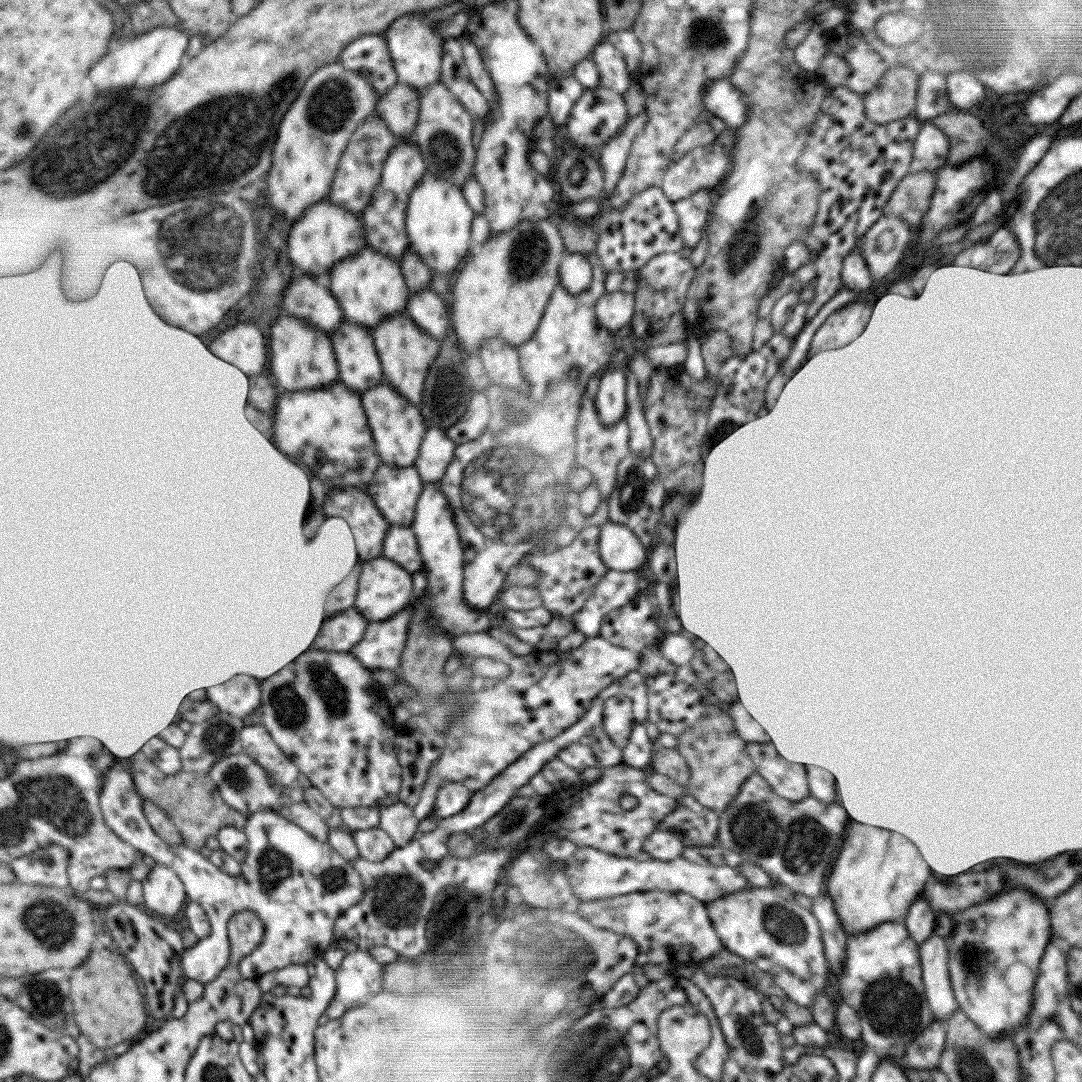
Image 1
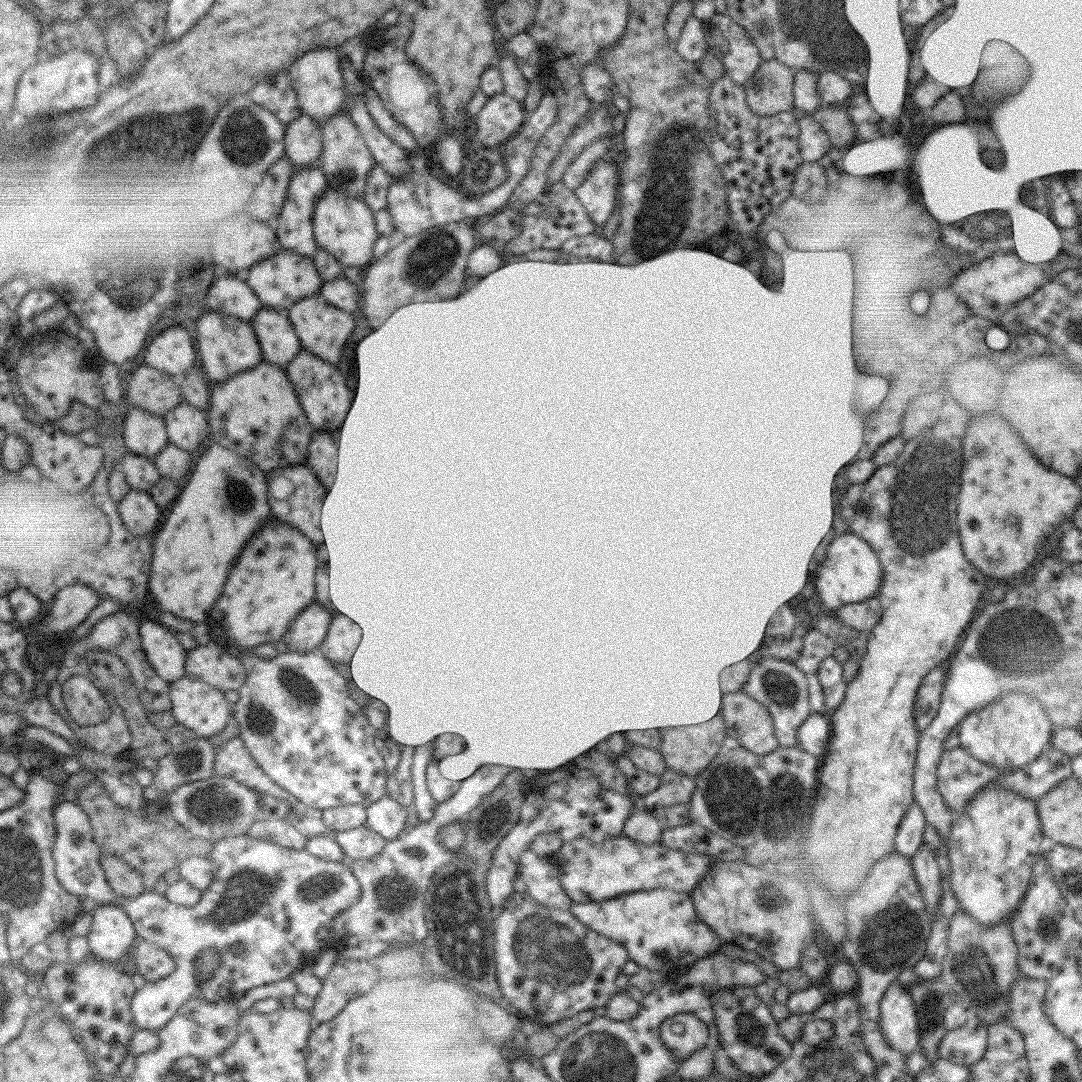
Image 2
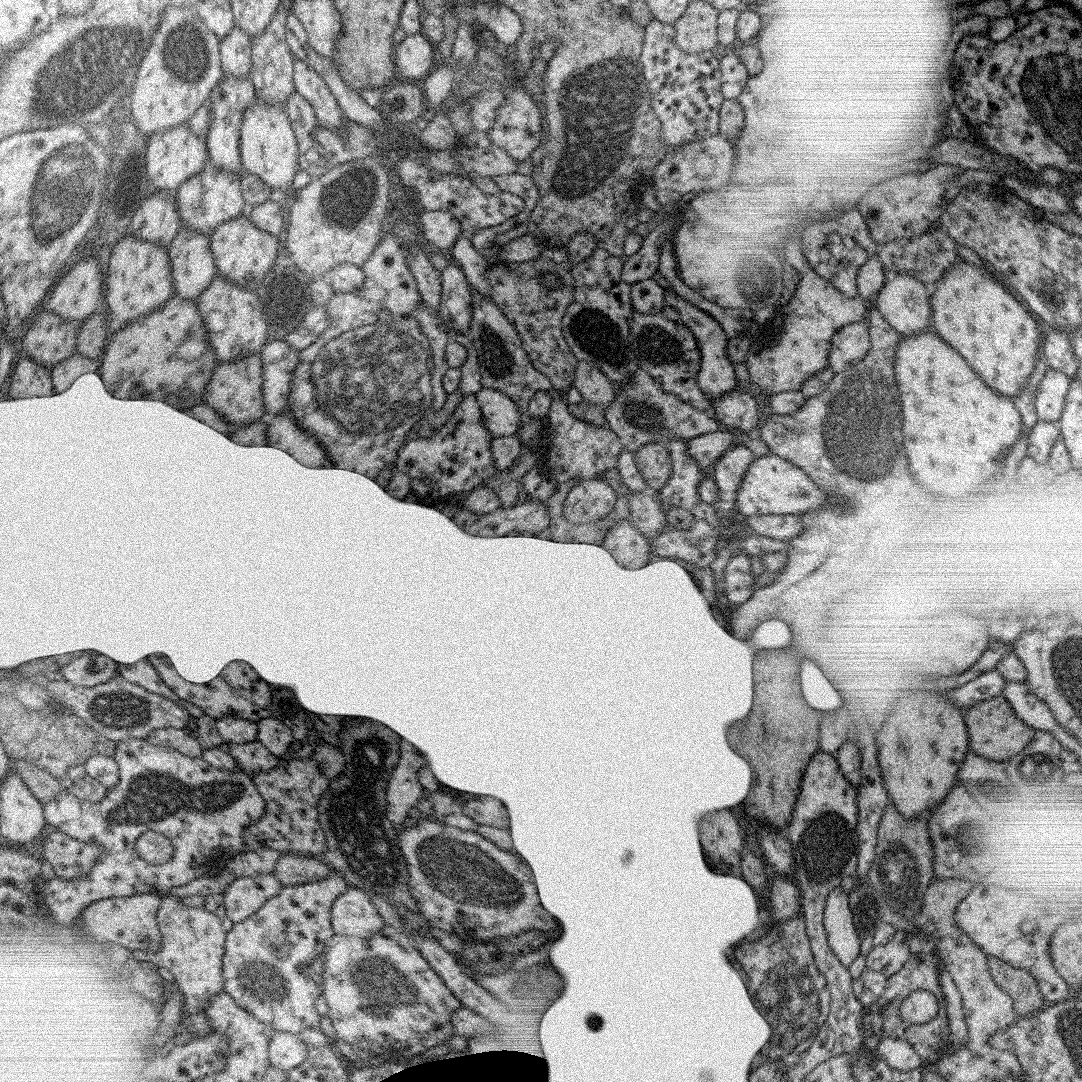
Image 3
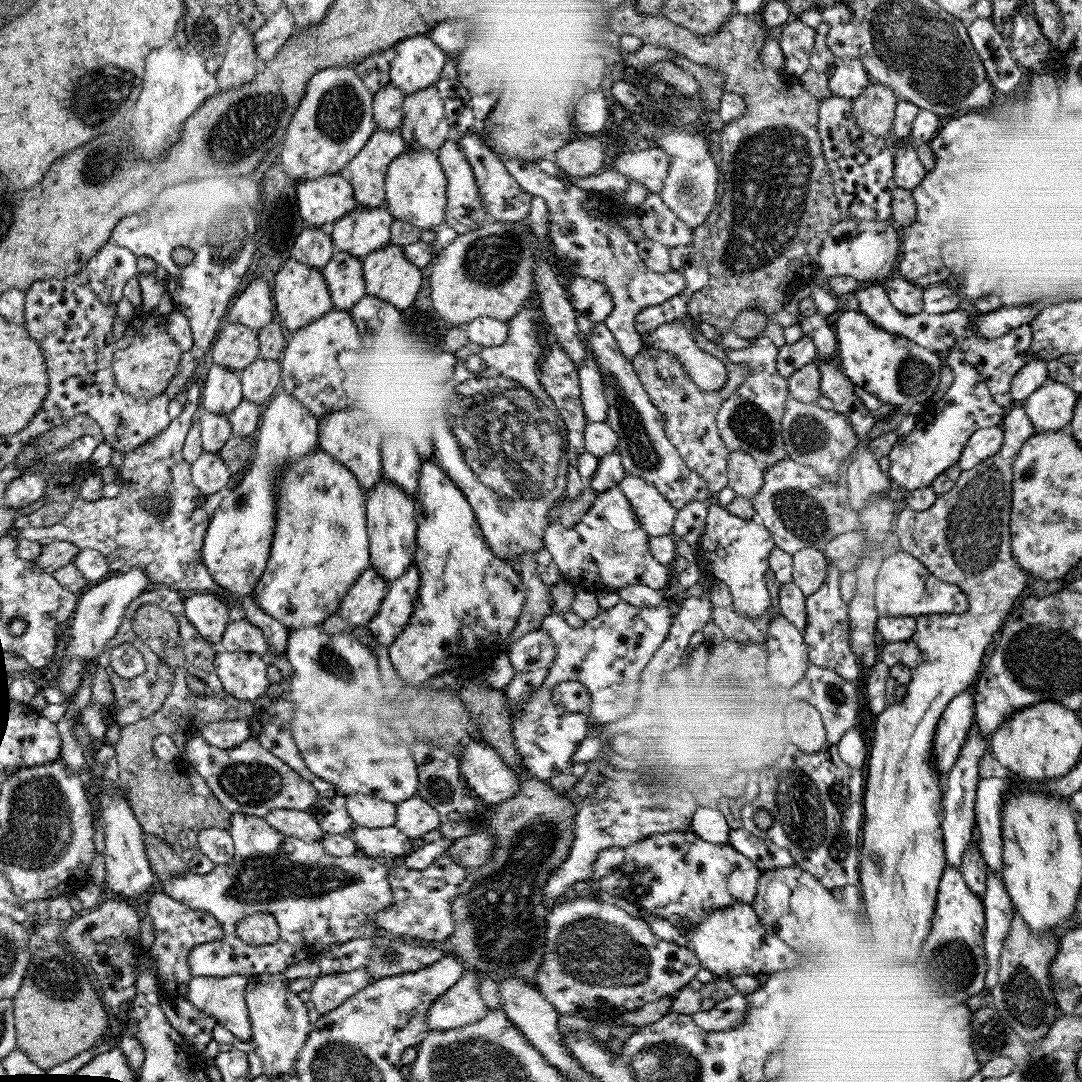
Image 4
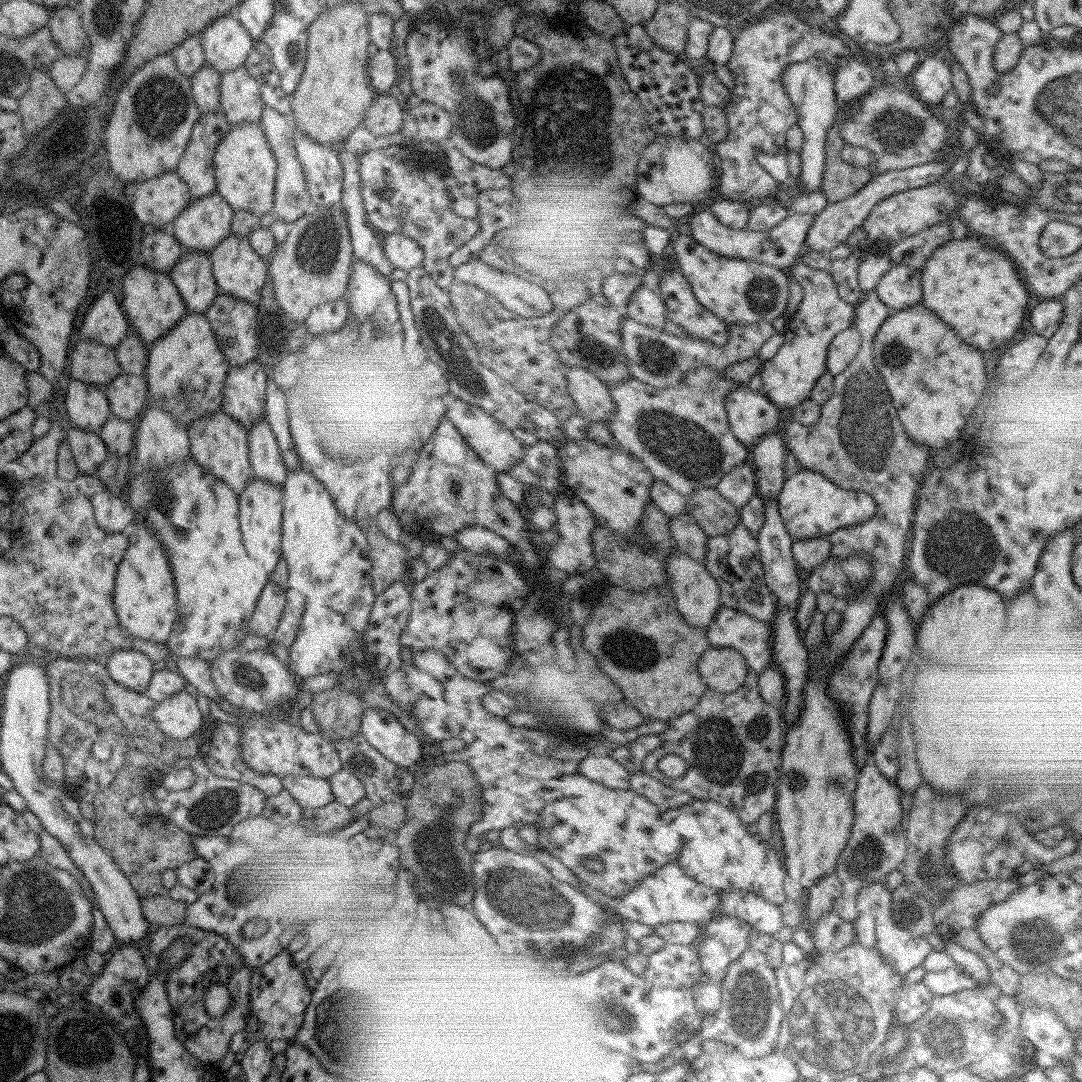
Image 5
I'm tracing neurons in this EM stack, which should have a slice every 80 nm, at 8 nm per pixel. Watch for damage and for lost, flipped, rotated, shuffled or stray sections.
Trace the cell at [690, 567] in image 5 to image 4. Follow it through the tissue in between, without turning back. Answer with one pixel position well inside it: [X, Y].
[788, 653]

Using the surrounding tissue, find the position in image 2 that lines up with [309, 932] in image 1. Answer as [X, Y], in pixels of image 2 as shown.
[291, 941]

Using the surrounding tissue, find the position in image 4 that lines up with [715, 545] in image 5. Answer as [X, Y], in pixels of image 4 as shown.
[808, 604]

